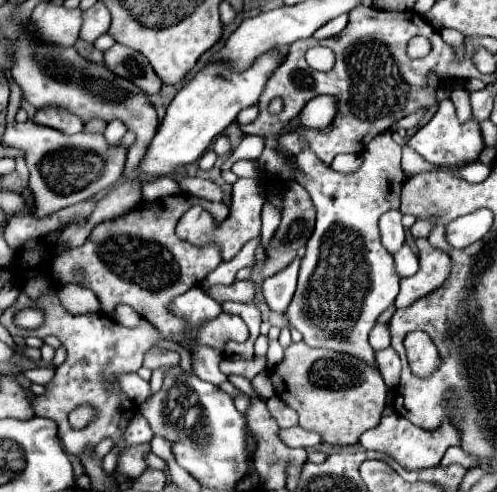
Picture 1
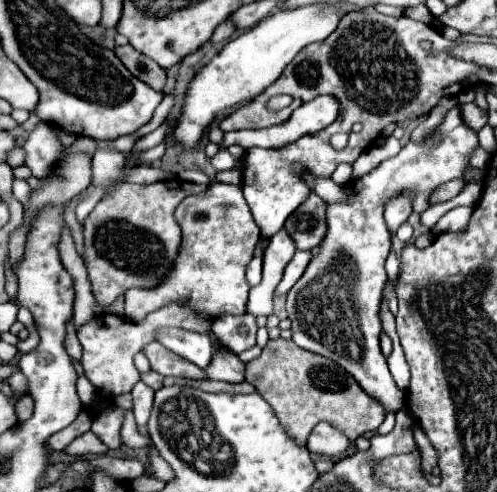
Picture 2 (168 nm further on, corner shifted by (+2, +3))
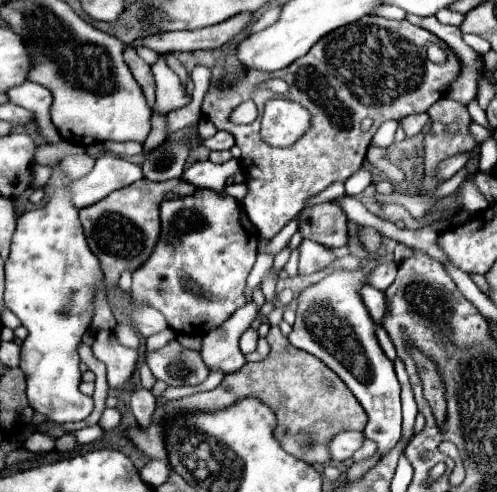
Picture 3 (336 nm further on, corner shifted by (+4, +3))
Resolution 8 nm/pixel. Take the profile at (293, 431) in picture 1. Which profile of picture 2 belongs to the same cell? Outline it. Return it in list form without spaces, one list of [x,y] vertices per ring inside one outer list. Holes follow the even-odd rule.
[[[326,422],[318,424],[308,440],[308,450],[326,458],[342,456],[348,450],[348,446],[350,446],[350,440],[340,430],[336,430]]]

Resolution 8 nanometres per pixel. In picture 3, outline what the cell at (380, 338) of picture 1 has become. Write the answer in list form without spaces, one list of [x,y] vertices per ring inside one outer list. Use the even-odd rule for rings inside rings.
[[[384,262],[370,272],[368,282],[370,282],[370,286],[376,286],[378,290],[384,292],[394,282],[394,276],[396,276],[396,264],[394,262]]]

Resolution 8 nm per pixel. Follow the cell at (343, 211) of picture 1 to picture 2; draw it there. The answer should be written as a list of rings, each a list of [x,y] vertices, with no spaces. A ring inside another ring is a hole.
[[[454,106],[444,122],[424,140],[420,142],[408,142],[398,156],[382,162],[376,170],[366,174],[364,178],[356,180],[356,184],[350,182],[348,192],[350,200],[346,204],[328,204],[326,216],[328,216],[328,232],[324,244],[320,244],[320,254],[312,258],[310,268],[306,268],[302,280],[294,284],[294,288],[288,292],[286,298],[286,310],[288,318],[292,320],[292,340],[294,340],[294,330],[296,330],[296,344],[304,350],[310,350],[314,354],[320,354],[338,366],[342,366],[348,374],[354,376],[354,380],[360,384],[360,388],[378,400],[386,414],[388,412],[398,412],[406,404],[406,392],[402,392],[386,364],[384,354],[380,352],[380,332],[382,332],[382,322],[380,322],[380,300],[382,300],[382,288],[386,284],[386,270],[384,262],[386,256],[390,254],[390,232],[386,228],[386,222],[382,218],[384,204],[394,196],[394,192],[402,192],[402,188],[414,188],[416,190],[416,200],[414,200],[414,210],[424,212],[430,208],[430,194],[442,186],[444,182],[450,180],[464,180],[464,172],[470,166],[470,156],[478,148],[478,136],[462,124],[462,116],[458,106]]]

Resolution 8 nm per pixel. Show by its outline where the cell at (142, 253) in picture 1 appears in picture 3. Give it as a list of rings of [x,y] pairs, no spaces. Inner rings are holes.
[[[142,178],[140,182],[120,188],[110,196],[106,196],[104,200],[80,210],[84,236],[92,254],[100,260],[106,288],[116,288],[122,272],[126,270],[134,272],[152,254],[152,248],[160,238],[160,204],[164,202],[166,192],[188,196],[196,192],[196,186],[188,184],[182,178],[164,180],[164,182],[152,182]]]

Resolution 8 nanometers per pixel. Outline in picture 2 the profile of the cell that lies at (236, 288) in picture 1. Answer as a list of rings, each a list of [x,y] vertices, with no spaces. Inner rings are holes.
[[[216,182],[216,184],[208,186],[208,190],[202,194],[186,196],[174,210],[174,218],[182,230],[182,242],[178,248],[178,256],[172,264],[172,270],[154,288],[130,288],[130,292],[126,292],[128,320],[140,322],[150,312],[154,312],[162,306],[168,306],[172,302],[186,304],[188,308],[192,308],[198,314],[212,318],[212,320],[222,314],[244,314],[246,302],[248,302],[248,290],[250,290],[250,286],[246,282],[246,266],[252,260],[254,248],[260,240],[260,228],[256,226],[256,222],[250,214],[250,208],[242,196],[242,188]]]

